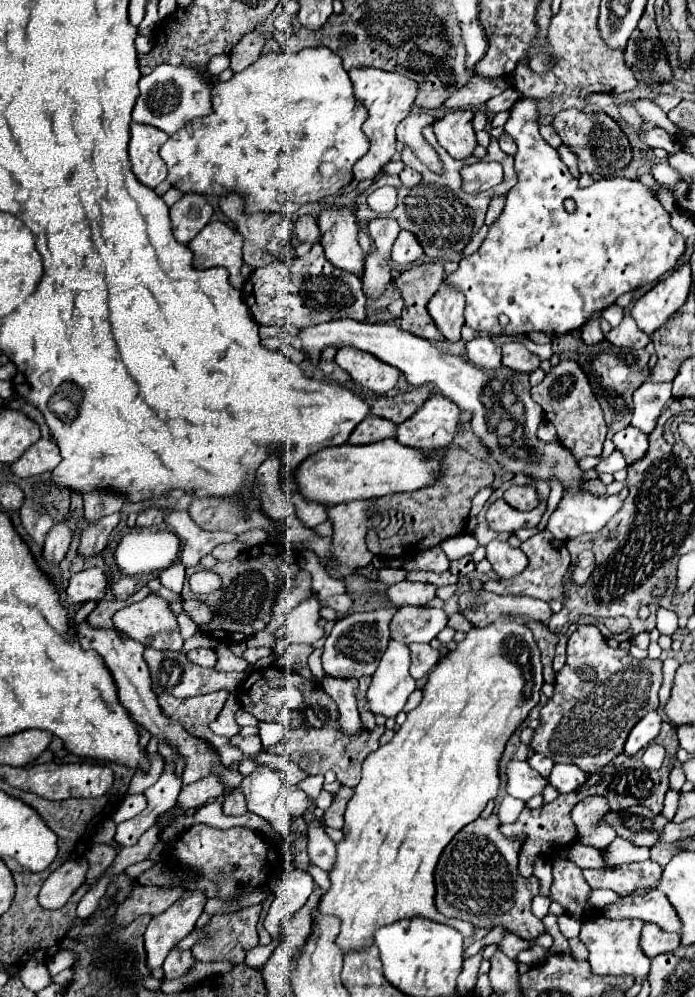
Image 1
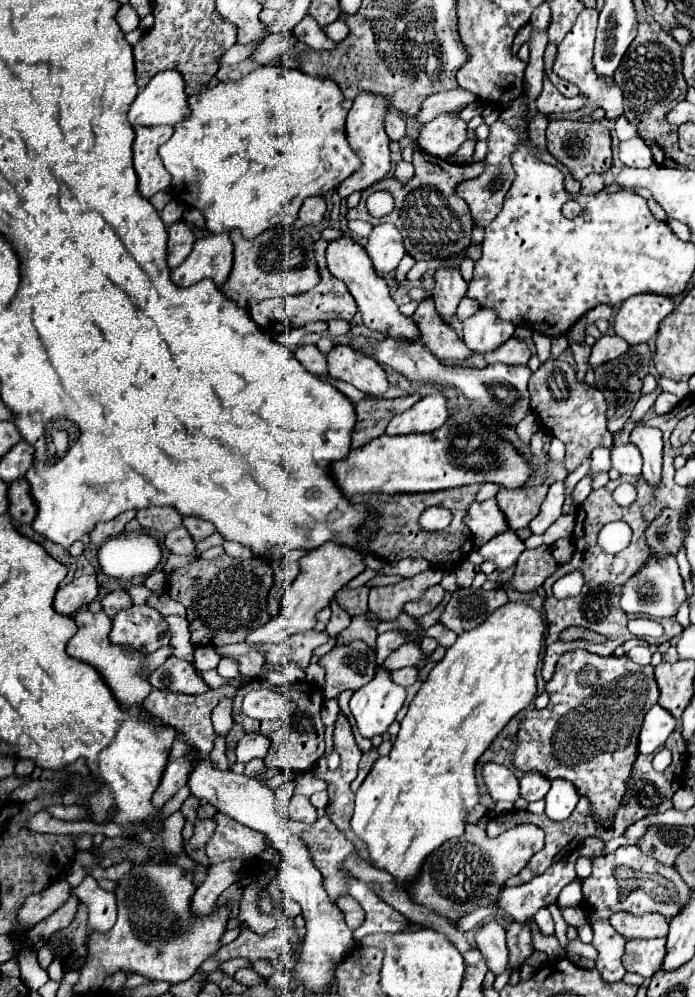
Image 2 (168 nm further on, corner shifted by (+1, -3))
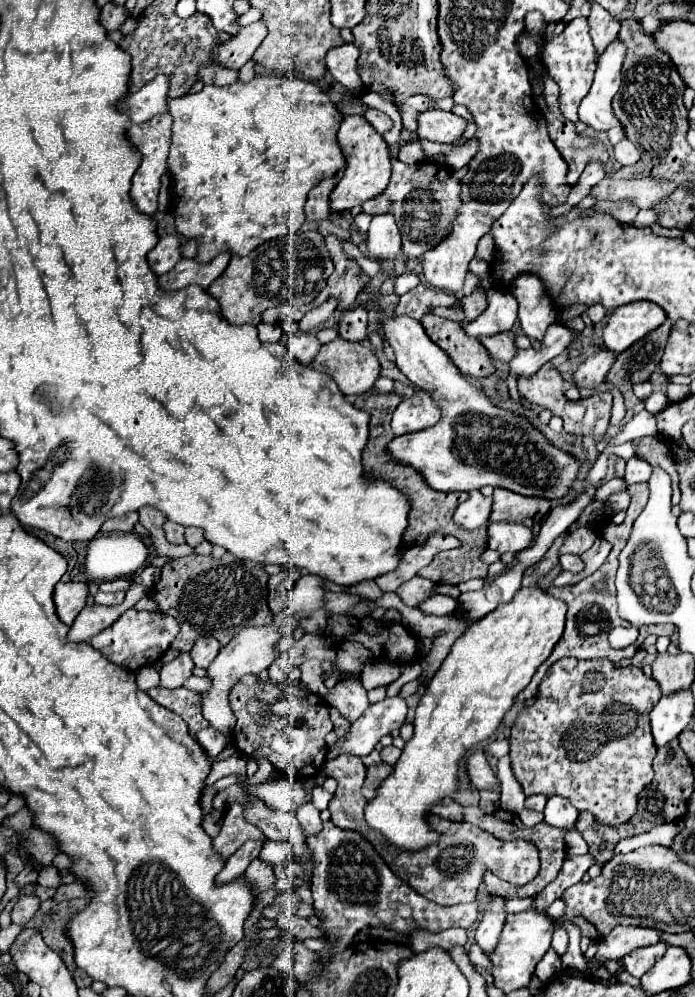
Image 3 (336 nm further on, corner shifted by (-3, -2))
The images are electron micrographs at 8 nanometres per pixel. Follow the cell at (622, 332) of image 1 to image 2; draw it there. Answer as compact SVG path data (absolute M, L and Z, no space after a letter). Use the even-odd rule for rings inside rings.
M602 335L594 345L592 345L592 355L590 355L590 365L598 367L600 363L612 361L618 355L626 353L630 349L630 345L618 337L618 335Z

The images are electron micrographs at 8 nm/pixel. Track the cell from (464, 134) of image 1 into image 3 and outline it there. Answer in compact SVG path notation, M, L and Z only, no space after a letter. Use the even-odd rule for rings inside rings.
M426 110L424 114L418 114L418 138L440 142L440 144L452 144L460 140L462 132L466 128L466 120L444 110Z

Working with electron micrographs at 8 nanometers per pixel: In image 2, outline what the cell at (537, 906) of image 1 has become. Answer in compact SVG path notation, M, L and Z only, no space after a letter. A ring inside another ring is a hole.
M542 907L538 913L536 913L536 917L534 917L534 921L538 923L538 927L540 927L540 931L544 931L544 933L554 933L554 923L552 923L552 917L550 917L550 911L546 909L546 907Z

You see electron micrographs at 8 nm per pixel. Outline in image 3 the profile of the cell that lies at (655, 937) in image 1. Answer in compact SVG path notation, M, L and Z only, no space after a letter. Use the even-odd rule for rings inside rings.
M658 942L658 944L652 944L652 946L646 946L646 948L640 948L640 950L634 950L632 954L628 954L628 958L622 960L622 966L626 972L630 972L632 976L640 978L644 972L648 972L656 960L660 960L664 956L668 946L664 946L664 942Z

